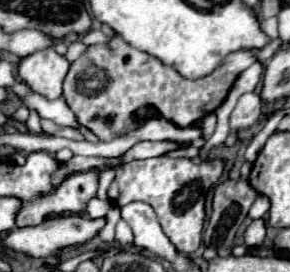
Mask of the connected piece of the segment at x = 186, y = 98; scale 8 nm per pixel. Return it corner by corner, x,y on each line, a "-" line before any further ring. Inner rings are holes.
115,36
107,46
89,46
89,50
71,64
63,84
63,96
81,124
101,140
117,138
133,112
141,106
155,106
163,118
183,128
197,124
203,114
215,112
223,98
227,98
237,76
257,60
257,54
259,50
231,52
211,74
187,80
173,66
161,64
159,58
137,50
121,40
121,36

